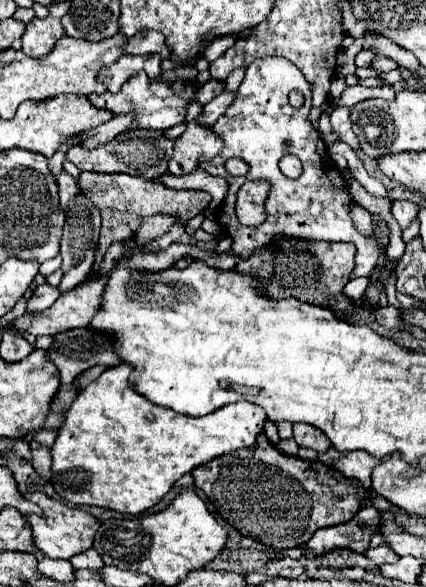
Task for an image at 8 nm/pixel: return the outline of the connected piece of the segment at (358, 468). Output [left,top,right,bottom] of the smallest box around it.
[331,450,379,488]

